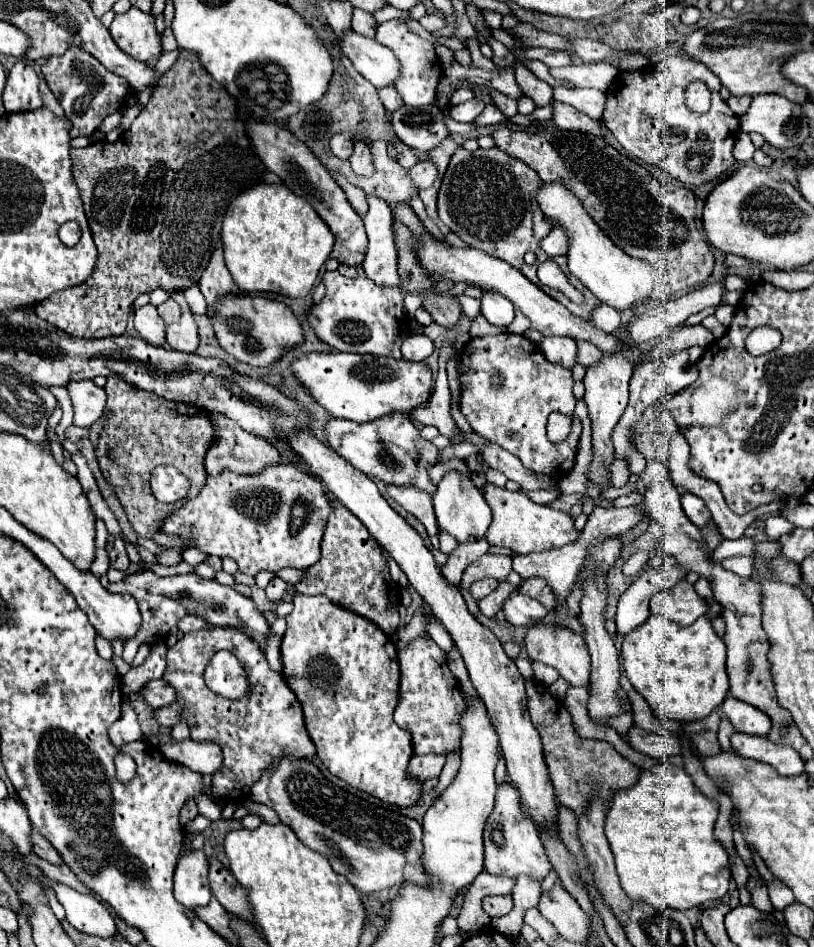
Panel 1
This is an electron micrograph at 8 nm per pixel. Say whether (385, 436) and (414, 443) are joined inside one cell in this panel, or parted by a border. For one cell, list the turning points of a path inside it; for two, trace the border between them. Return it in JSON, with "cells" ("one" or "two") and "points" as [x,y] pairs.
{"cells":"one","points":[[400,441]]}

